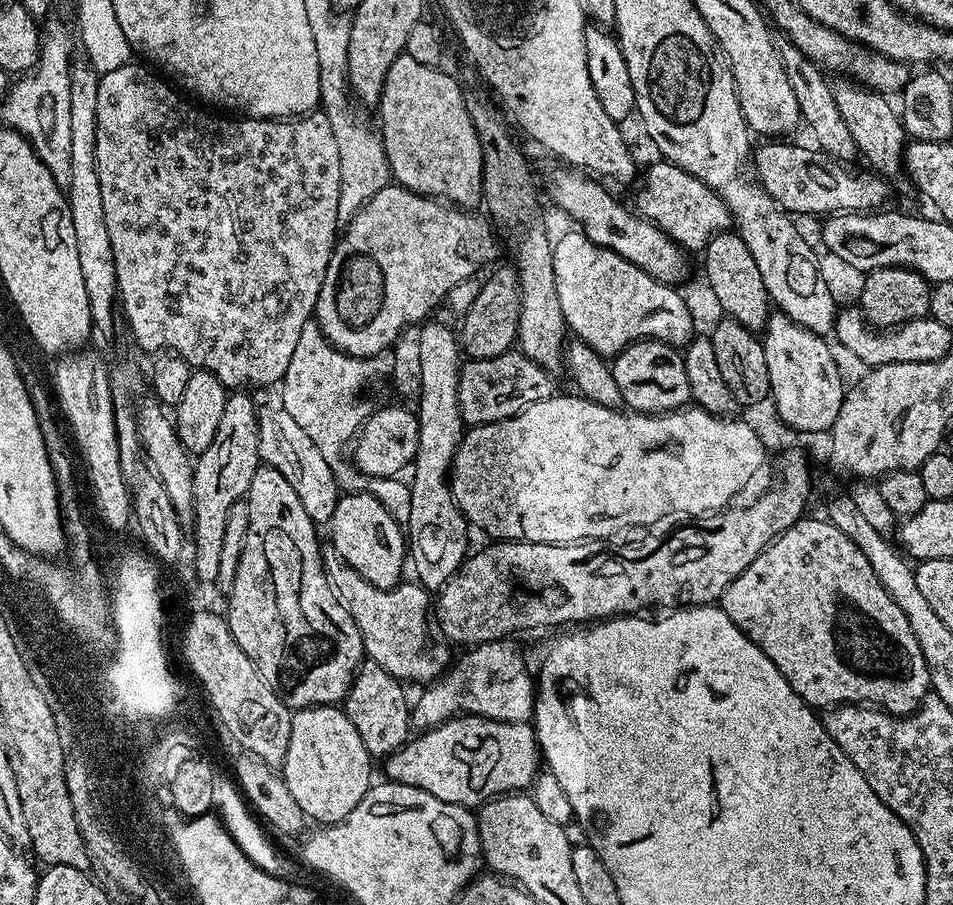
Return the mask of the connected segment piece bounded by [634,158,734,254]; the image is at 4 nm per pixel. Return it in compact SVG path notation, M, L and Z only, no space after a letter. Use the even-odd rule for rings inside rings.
M663 158L657 161L657 164L649 166L644 181L643 176L639 181L635 211L650 223L658 225L681 249L689 253L703 253L715 233L726 232L733 227L732 211L718 193L706 186L706 182L694 178L694 174L682 170L677 164L669 164Z

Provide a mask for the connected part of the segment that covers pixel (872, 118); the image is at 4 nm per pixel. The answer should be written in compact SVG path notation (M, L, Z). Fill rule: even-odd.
M847 79L835 81L832 94L834 102L838 102L838 110L842 118L846 118L846 126L850 126L850 134L854 134L857 153L869 160L871 167L885 178L893 178L899 172L905 171L904 150L906 133L904 124L900 121L900 113L883 92L874 92L871 88L857 86Z

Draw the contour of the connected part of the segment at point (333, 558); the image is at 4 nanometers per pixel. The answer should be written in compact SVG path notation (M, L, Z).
M332 546L325 547L323 553L324 566L328 569L332 587L336 589L340 601L350 610L354 622L358 622L365 657L401 682L413 680L419 686L427 686L439 680L450 664L449 645L444 642L428 644L428 636L424 633L428 628L427 620L430 620L429 589L419 582L401 582L392 589L379 589L358 570L341 560Z

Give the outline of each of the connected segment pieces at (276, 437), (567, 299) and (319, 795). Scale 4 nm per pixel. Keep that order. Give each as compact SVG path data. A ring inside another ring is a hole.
M278 406L264 407L257 413L259 422L259 456L260 461L267 467L278 469L279 473L293 486L295 493L302 501L306 514L310 515L313 523L322 524L331 521L335 506L340 497L333 471L323 457L322 452L311 441L302 426L294 421L285 410Z
M583 231L568 232L552 245L552 261L554 262L554 278L558 282L558 302L562 302L562 314L568 324L569 333L575 339L586 342L586 346L594 349L599 356L614 358L626 346L635 340L664 340L668 344L687 346L692 343L692 312L688 304L676 293L671 284L655 280L646 270L634 266L634 262L626 262L614 250L595 244Z
M325 706L322 708L301 708L293 711L290 726L290 746L286 750L286 758L282 765L282 775L286 786L290 786L290 794L298 801L298 806L304 811L309 821L317 820L320 826L336 824L344 820L362 802L373 783L372 764L366 746L362 746L362 738L358 738L358 730L346 718L339 707Z

